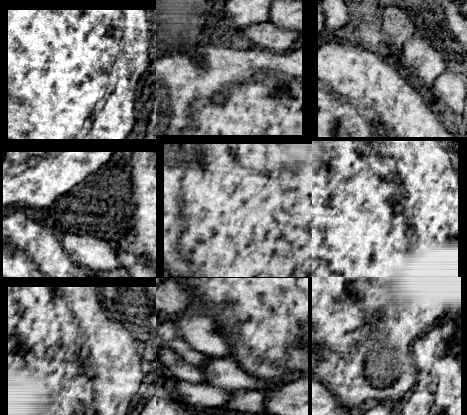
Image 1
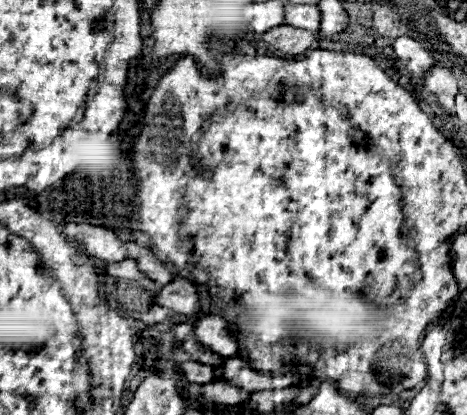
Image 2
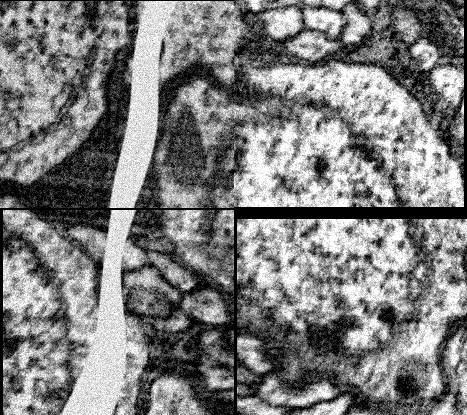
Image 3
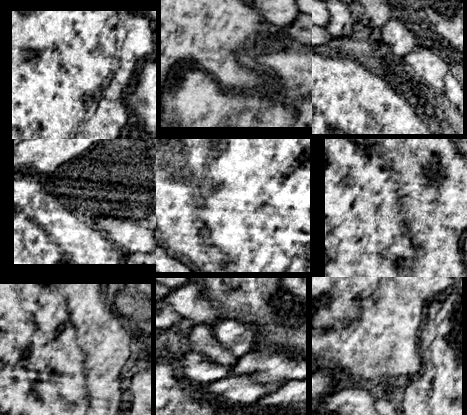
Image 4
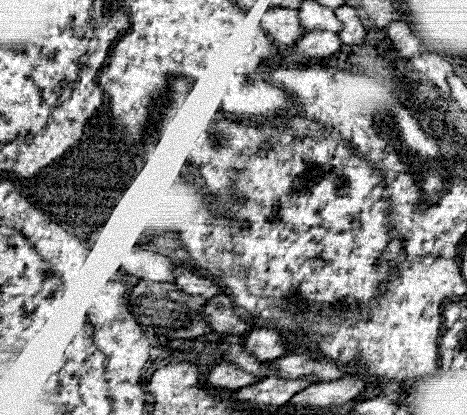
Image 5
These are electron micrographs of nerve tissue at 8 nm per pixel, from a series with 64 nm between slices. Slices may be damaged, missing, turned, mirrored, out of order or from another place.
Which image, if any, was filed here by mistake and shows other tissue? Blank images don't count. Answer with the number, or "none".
none

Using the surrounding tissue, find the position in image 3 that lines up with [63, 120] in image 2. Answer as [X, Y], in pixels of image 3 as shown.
[52, 117]

